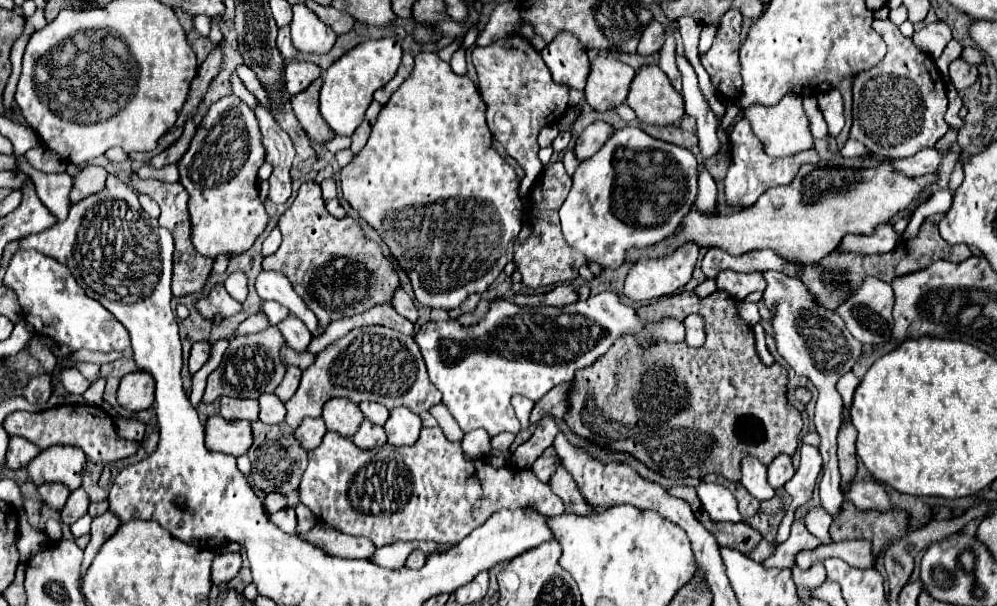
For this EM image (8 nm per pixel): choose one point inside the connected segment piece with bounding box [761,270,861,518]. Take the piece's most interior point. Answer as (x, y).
(813, 340)

